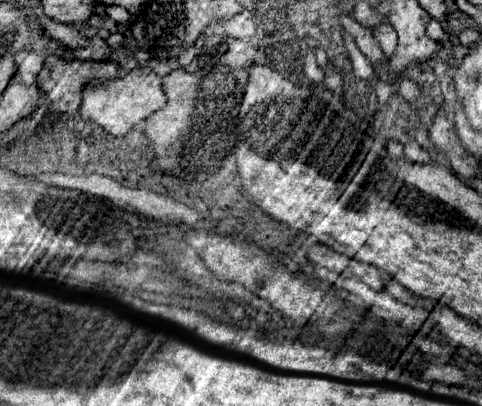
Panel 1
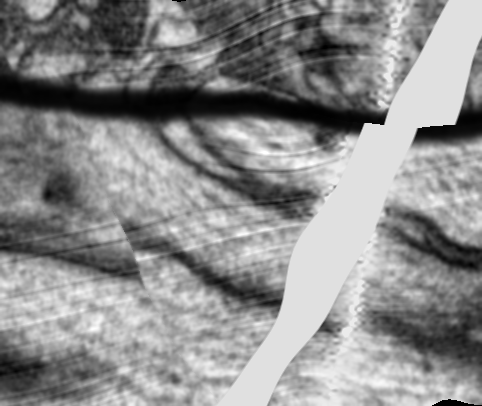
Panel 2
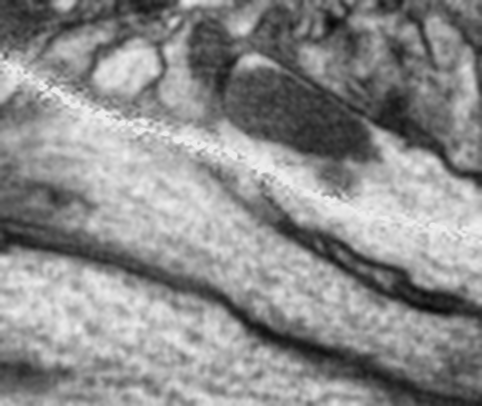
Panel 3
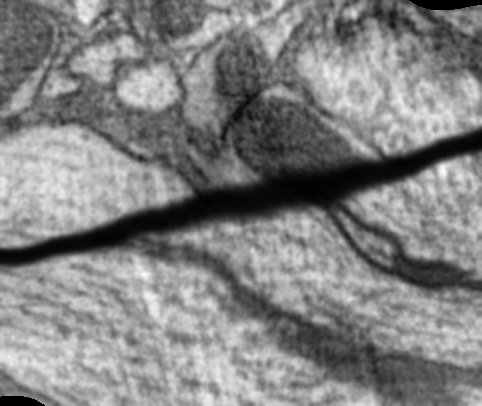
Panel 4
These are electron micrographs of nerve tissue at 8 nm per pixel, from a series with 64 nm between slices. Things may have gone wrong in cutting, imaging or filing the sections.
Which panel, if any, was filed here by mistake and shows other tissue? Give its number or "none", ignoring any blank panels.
none

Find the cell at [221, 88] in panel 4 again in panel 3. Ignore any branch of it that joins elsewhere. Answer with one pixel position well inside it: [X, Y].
[200, 52]

